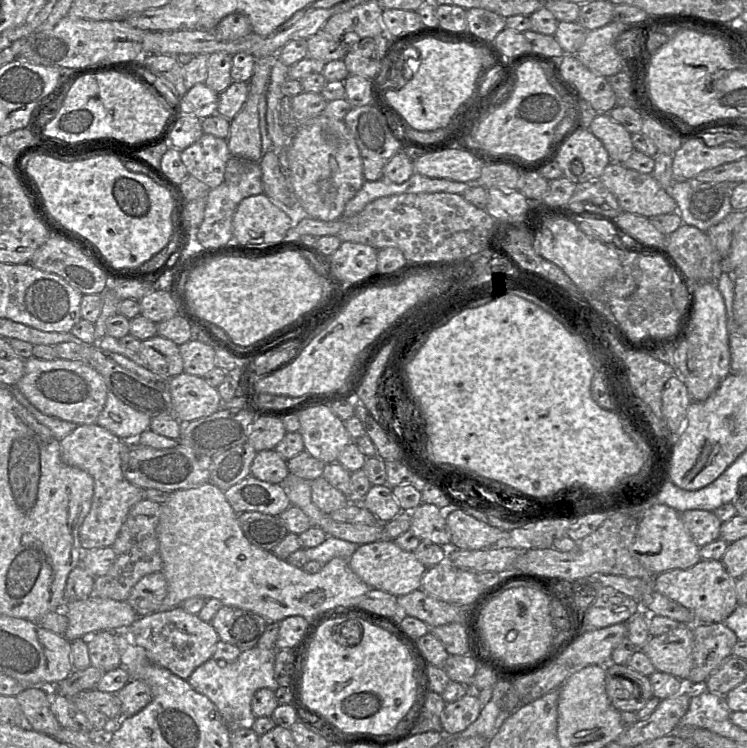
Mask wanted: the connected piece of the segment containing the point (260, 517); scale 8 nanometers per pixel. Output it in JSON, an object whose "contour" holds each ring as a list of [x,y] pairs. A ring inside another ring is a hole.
{"contour":[[[247,511],[238,514],[238,521],[247,539],[268,551],[272,551],[288,533],[278,515]]]}

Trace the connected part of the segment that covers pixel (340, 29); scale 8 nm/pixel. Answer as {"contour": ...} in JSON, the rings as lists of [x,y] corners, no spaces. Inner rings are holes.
{"contour":[[[369,1],[333,15],[322,31],[352,46],[363,38],[386,34],[381,21],[382,12],[378,1]]]}

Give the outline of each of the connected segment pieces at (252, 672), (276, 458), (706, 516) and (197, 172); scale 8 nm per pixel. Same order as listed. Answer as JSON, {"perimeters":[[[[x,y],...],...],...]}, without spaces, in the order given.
{"perimeters":[[[[255,646],[242,650],[239,657],[232,662],[210,658],[192,672],[188,682],[216,705],[230,730],[252,728],[257,718],[252,712],[253,695],[261,688],[275,691],[280,686],[274,677],[276,650],[278,649]]],[[[274,449],[256,452],[250,475],[265,482],[282,484],[288,474],[287,460]]],[[[687,510],[680,514],[685,529],[699,547],[720,537],[722,522],[713,511]]],[[[203,133],[195,143],[181,151],[180,157],[188,175],[213,189],[222,183],[231,153],[226,139]]]]}

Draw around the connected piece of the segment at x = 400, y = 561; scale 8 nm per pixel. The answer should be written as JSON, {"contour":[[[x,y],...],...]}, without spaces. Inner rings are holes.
{"contour":[[[378,540],[360,544],[348,559],[352,571],[371,588],[379,589],[396,597],[411,593],[421,587],[421,579],[427,567],[414,555],[405,551],[393,540]]]}

